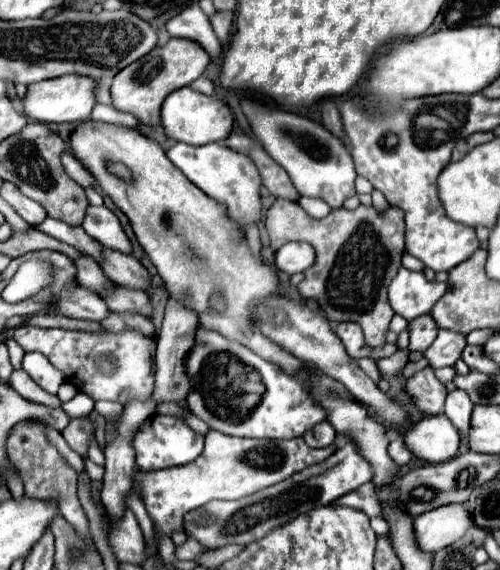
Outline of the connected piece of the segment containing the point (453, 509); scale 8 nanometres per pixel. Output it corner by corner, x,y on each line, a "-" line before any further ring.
448,504
414,518
414,538
420,550
434,554
448,544
454,544
472,526
462,504

